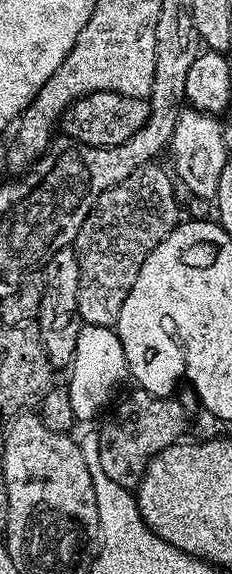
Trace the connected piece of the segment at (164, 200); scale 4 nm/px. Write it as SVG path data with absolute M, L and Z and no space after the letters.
M152 162L150 164L146 164L145 166L141 166L137 170L133 170L133 174L129 174L129 178L125 178L125 182L121 182L117 186L113 186L109 190L105 190L105 194L101 194L101 198L97 198L97 202L93 206L93 210L89 213L89 215L85 218L85 222L81 222L81 230L77 230L77 238L74 242L74 250L75 257L77 258L77 262L79 263L79 285L77 286L77 310L79 311L79 317L83 319L84 324L92 324L93 326L105 326L106 328L115 328L119 322L119 315L121 314L121 306L125 306L125 298L129 298L129 290L133 290L133 282L137 282L137 274L141 274L141 266L145 266L145 258L149 258L149 254L155 247L157 247L166 236L168 236L172 230L174 230L175 225L180 223L181 215L179 216L179 204L175 201L175 188L176 185L173 183L172 177L169 175L167 177L167 172L163 168L158 168L158 163Z

